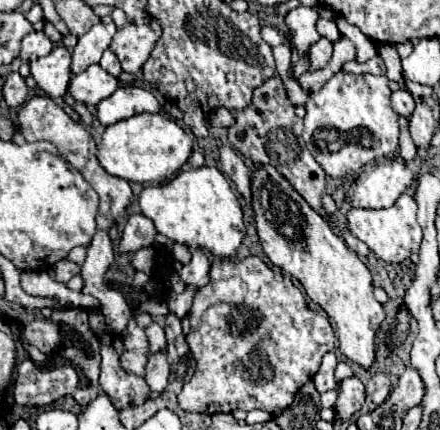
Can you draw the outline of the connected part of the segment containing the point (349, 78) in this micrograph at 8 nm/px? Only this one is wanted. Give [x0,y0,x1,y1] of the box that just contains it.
[303,70,399,176]

